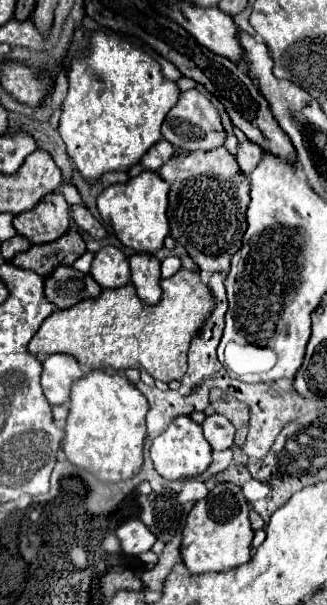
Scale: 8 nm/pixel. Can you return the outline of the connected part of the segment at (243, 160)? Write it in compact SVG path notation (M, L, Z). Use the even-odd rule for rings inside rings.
M244 140L238 144L236 160L244 174L250 174L252 168L256 168L256 164L260 162L260 156L262 156L262 148L258 144L252 144L250 140Z

